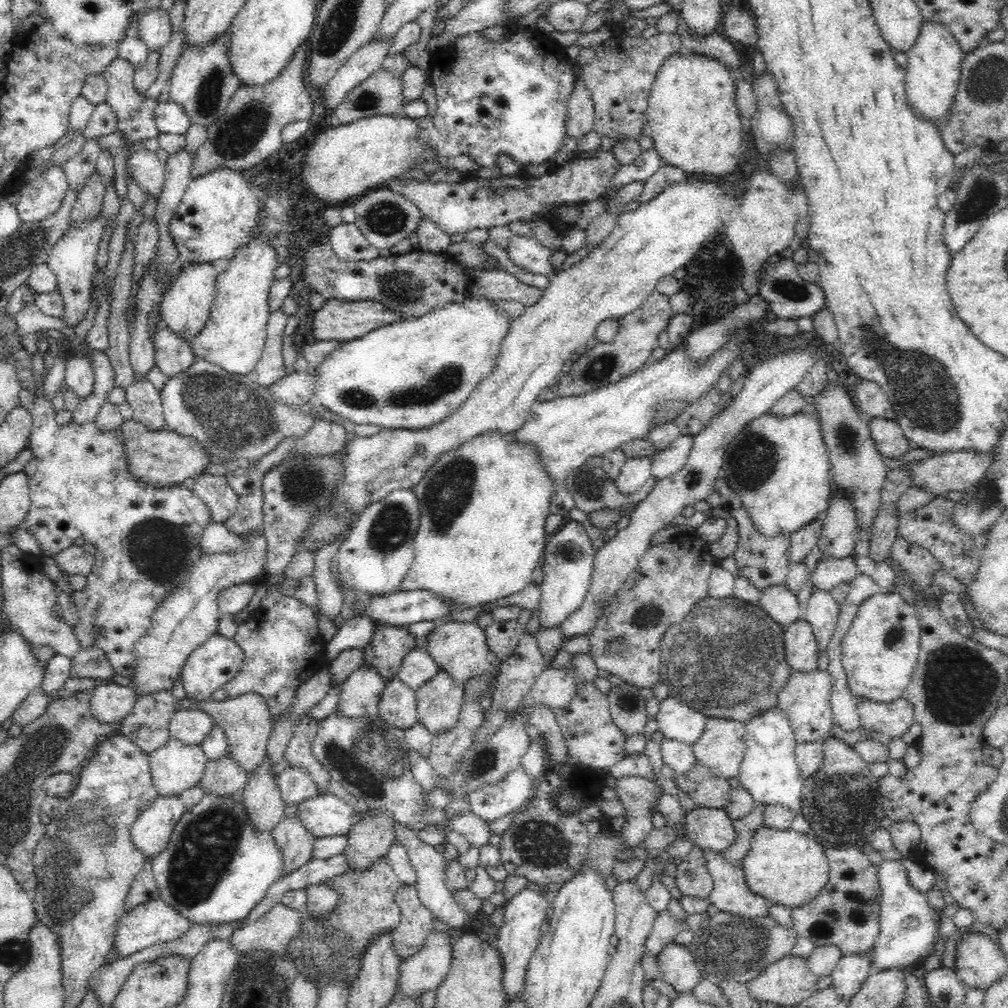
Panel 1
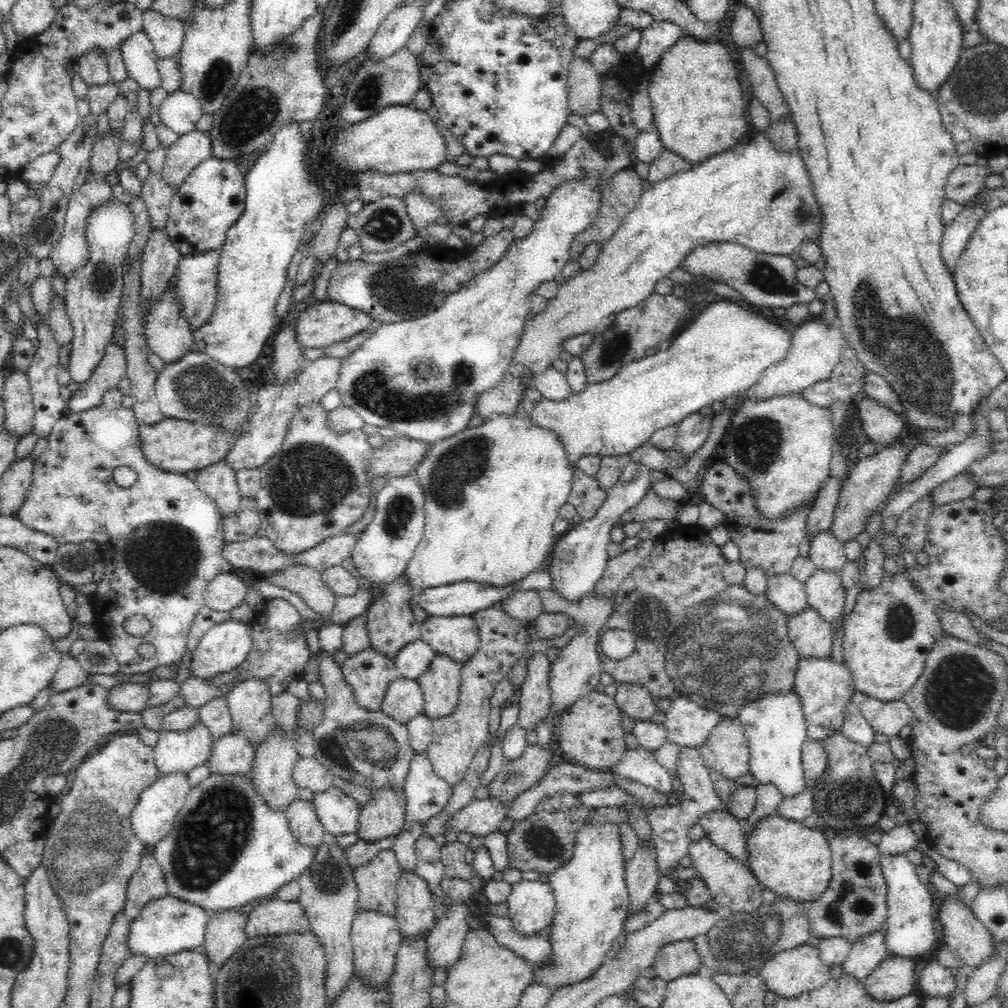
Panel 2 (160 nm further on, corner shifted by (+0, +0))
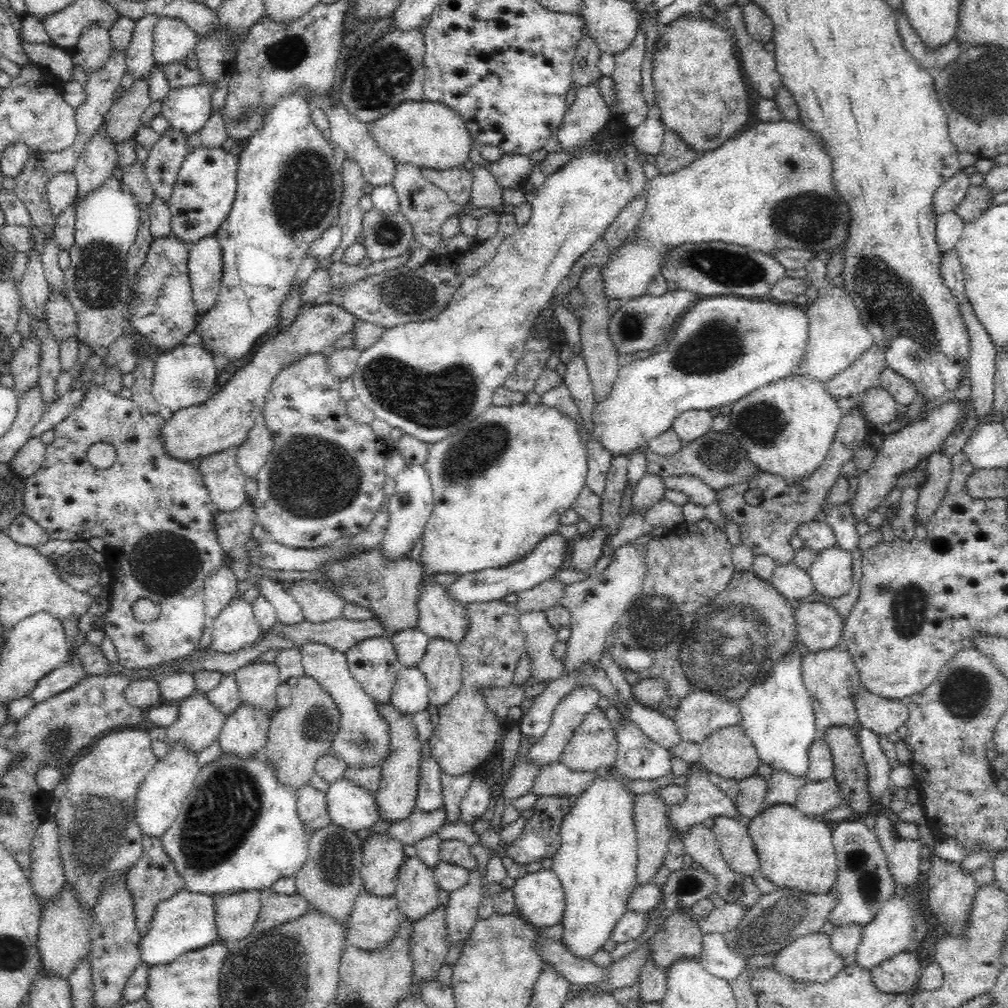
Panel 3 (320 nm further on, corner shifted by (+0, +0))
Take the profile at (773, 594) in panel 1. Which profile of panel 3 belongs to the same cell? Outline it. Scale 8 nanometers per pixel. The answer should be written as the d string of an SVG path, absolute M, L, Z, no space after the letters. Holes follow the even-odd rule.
M793 560L788 564L777 564L770 583L790 603L808 597L815 591L812 578L805 568L800 568Z

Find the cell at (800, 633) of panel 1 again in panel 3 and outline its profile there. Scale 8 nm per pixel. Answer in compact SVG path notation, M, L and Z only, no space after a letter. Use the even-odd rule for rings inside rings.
M806 602L795 606L797 635L810 653L830 650L842 643L845 619L835 607L824 602Z

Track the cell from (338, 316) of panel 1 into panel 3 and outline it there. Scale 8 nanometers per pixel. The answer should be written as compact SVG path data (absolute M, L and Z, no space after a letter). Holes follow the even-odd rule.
M320 300L301 309L294 322L290 322L286 328L282 328L275 336L264 342L262 346L258 346L255 354L251 356L250 362L228 376L226 384L219 387L219 390L214 392L206 402L173 411L172 418L166 419L161 428L161 439L166 451L168 451L168 455L172 455L178 460L190 462L199 457L208 457L240 446L248 436L250 429L258 421L261 421L267 394L270 392L274 377L278 374L278 371L306 355L323 354L346 332L350 332L356 322L357 318L350 311L340 305L332 304L330 301Z

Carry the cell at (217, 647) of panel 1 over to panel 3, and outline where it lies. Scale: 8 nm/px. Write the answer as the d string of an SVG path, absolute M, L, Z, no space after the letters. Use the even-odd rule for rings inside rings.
M233 596L233 600L228 602L228 605L222 608L222 612L211 620L213 623L213 630L211 635L211 647L216 651L224 654L236 652L240 648L254 644L261 636L261 628L258 619L254 615L252 603L246 601L244 596Z

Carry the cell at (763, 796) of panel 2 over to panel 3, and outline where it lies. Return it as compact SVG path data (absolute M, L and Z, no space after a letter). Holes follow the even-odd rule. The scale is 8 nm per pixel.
M773 770L767 780L766 807L777 804L794 805L798 791L808 782L807 776L794 776L785 770Z

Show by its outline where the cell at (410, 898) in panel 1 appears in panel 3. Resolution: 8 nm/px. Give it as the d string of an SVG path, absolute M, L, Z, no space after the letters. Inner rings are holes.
M405 856L397 874L397 887L395 897L398 899L398 906L402 915L408 920L417 921L426 913L434 910L440 904L438 899L438 881L434 878L433 869L426 866L419 859L419 856Z

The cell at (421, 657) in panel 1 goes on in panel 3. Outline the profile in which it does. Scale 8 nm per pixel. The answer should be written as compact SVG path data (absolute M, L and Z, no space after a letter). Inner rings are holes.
M418 626L396 630L391 636L399 661L404 666L417 666L422 660L430 637Z

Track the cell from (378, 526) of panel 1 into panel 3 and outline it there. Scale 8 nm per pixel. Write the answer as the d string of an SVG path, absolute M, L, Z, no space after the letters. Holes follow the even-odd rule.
M410 464L395 476L390 483L389 495L385 504L385 510L390 517L390 526L386 530L386 536L379 544L379 550L387 558L400 558L404 554L409 556L410 548L416 544L424 533L424 528L434 510L434 492L430 475L423 465Z

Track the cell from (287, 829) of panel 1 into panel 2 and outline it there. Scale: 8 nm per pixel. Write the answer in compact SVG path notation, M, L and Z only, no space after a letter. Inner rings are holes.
M296 798L285 809L288 826L300 844L316 848L328 835L319 821L313 801Z

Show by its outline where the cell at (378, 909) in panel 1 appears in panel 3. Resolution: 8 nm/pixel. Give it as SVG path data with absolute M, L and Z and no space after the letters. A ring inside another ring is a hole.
M372 832L363 842L362 880L365 889L378 896L393 894L397 887L397 874L405 857L404 844L395 838L390 838L387 832Z

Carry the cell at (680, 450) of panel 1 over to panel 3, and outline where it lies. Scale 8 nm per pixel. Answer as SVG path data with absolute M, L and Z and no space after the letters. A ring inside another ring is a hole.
M686 410L672 420L671 427L680 440L692 442L714 428L714 417L709 410Z

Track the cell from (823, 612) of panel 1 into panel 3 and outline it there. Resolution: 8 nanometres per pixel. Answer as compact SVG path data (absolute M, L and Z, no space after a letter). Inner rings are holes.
M837 544L820 550L807 570L816 592L826 598L837 598L850 592L854 561L851 553Z

